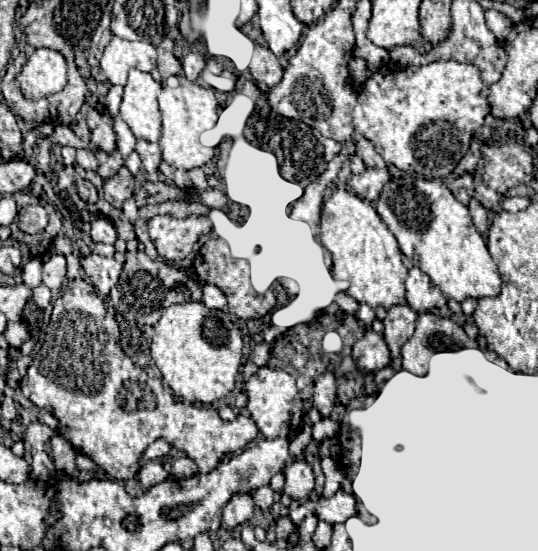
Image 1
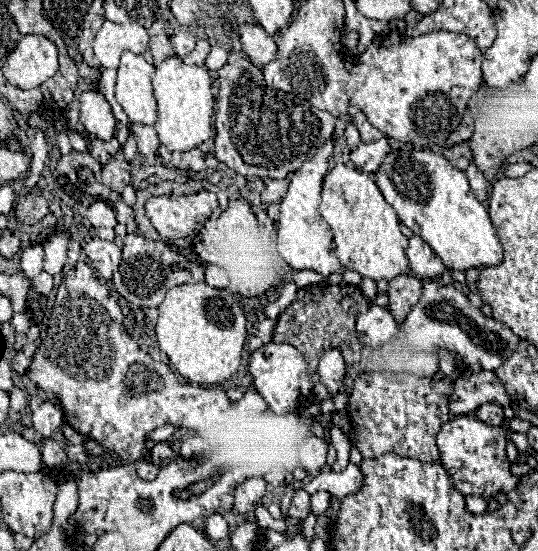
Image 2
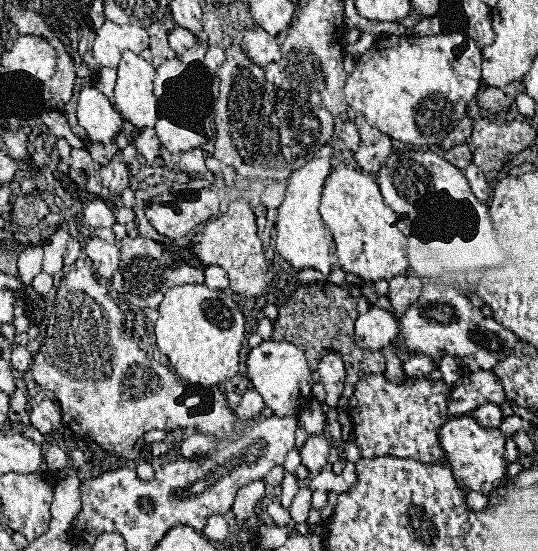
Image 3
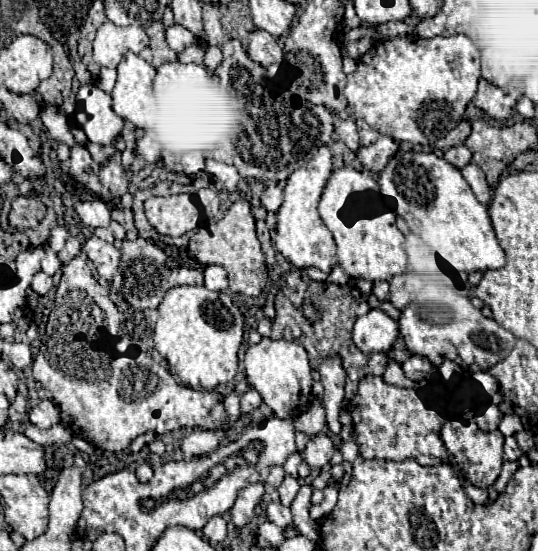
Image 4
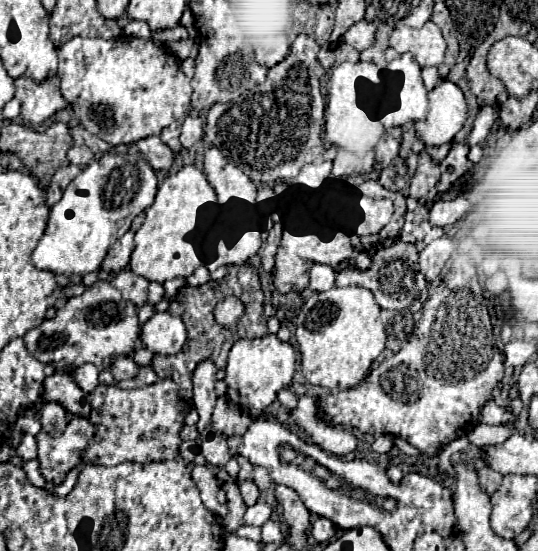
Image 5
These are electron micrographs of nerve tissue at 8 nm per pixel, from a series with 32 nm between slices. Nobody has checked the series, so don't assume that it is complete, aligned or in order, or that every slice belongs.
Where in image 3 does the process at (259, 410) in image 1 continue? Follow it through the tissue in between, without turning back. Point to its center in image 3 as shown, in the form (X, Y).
(278, 370)

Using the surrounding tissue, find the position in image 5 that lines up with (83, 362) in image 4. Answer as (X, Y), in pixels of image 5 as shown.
(454, 362)

